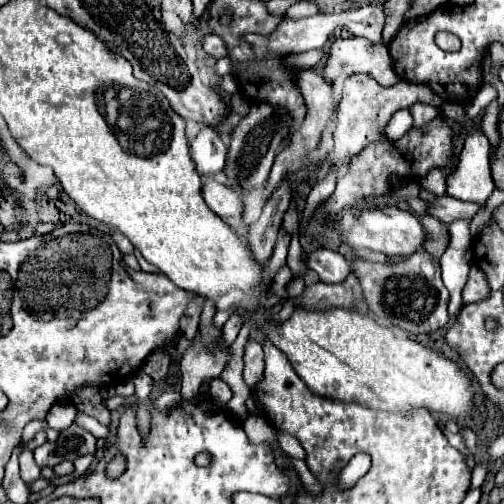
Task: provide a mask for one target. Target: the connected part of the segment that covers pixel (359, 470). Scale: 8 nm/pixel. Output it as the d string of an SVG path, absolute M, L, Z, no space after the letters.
M356 454L356 456L342 468L342 472L338 472L340 490L348 490L350 486L354 486L354 484L366 474L368 468L370 468L370 456L368 456L368 454Z

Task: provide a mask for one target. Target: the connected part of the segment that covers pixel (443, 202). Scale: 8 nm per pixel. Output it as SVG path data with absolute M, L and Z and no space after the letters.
M442 196L436 200L436 204L430 204L430 214L438 218L444 224L450 224L454 220L470 220L474 214L478 214L484 208L484 204L474 202L462 202L450 196Z

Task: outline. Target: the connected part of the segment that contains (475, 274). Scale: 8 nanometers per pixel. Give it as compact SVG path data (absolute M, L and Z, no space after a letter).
M472 264L470 266L470 276L468 276L468 282L462 290L462 302L464 304L470 304L470 302L482 302L490 296L490 286L486 282L486 274L476 266Z

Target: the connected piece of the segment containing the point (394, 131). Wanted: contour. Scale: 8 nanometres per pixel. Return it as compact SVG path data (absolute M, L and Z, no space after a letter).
M401 109L390 118L388 126L386 126L386 136L388 140L398 140L402 138L412 126L412 116L409 109Z

